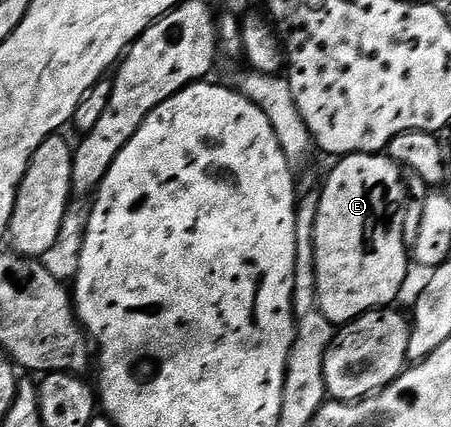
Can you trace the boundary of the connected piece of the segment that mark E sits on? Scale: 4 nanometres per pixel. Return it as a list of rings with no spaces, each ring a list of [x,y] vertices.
[[[386,153],[378,154],[348,154],[340,157],[339,162],[331,170],[331,175],[327,178],[327,183],[318,191],[320,206],[317,208],[315,224],[315,272],[316,272],[316,296],[319,300],[321,312],[334,323],[336,327],[346,326],[354,318],[359,318],[362,314],[368,314],[371,310],[382,310],[390,307],[391,302],[403,290],[403,285],[407,282],[407,262],[409,266],[409,248],[403,239],[403,229],[405,228],[405,216],[407,215],[407,186],[403,183],[404,171],[398,162],[393,161]]]

